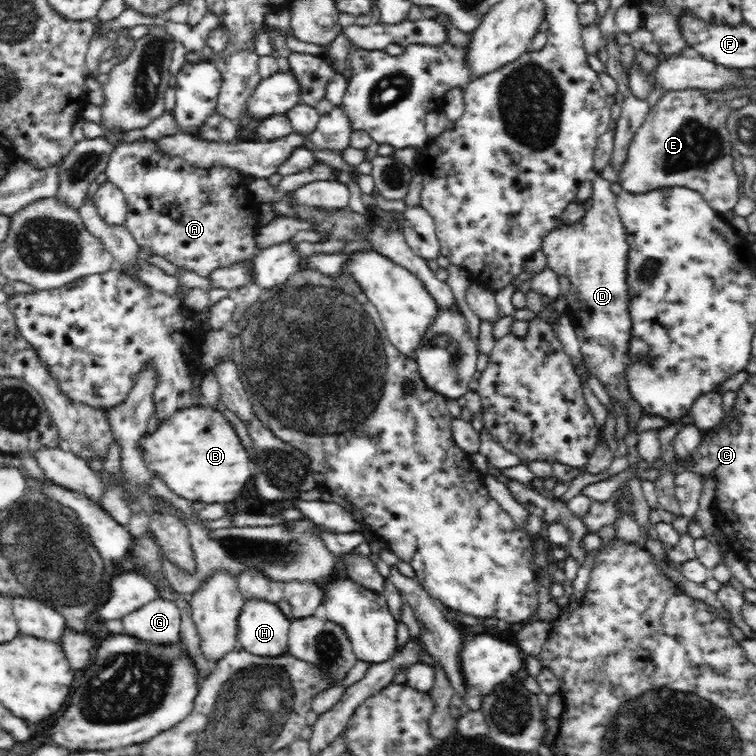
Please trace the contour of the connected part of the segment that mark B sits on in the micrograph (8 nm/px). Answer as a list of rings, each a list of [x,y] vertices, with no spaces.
[[[209,406],[192,407],[176,413],[171,420],[160,425],[155,433],[146,434],[143,447],[153,472],[158,474],[176,495],[188,501],[225,503],[234,500],[254,471],[250,468],[253,464],[250,464],[249,454],[246,454],[234,426],[224,414]]]

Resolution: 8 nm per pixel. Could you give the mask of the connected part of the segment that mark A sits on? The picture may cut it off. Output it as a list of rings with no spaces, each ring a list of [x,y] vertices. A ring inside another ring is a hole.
[[[141,138],[114,147],[104,171],[126,197],[129,214],[124,225],[135,237],[136,243],[142,245],[142,251],[154,250],[156,255],[166,258],[182,271],[192,271],[200,277],[208,278],[216,270],[250,258],[259,251],[255,241],[262,226],[261,204],[252,197],[252,190],[248,189],[248,184],[236,168],[220,162],[196,166],[184,154],[172,154],[159,139]]]

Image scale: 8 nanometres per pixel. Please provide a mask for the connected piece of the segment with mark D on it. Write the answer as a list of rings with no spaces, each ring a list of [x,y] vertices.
[[[594,171],[590,175],[592,194],[588,199],[588,211],[577,222],[563,222],[561,226],[550,230],[544,236],[541,246],[568,246],[568,248],[540,248],[546,257],[547,265],[558,275],[562,283],[562,294],[567,299],[566,314],[573,323],[574,330],[580,343],[580,353],[584,356],[584,364],[601,381],[611,397],[619,398],[626,405],[629,418],[629,432],[642,414],[640,405],[632,401],[632,397],[624,390],[621,371],[625,362],[625,347],[628,334],[628,309],[624,304],[626,283],[626,259],[628,259],[629,245],[625,229],[621,224],[616,208],[615,194],[610,190],[611,183],[602,177],[601,171]]]

